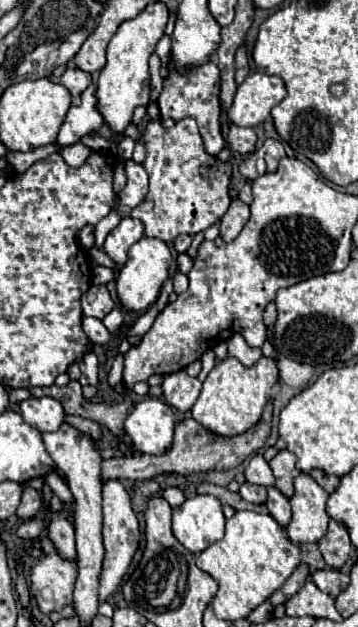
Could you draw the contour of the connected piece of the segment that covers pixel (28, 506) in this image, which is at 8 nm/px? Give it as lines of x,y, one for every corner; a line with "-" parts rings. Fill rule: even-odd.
26,487
24,493
22,493
22,503
20,503
16,515
20,519
28,521
28,519
32,519
40,511
40,507
42,507
42,495
40,495
40,491
36,491
32,487

